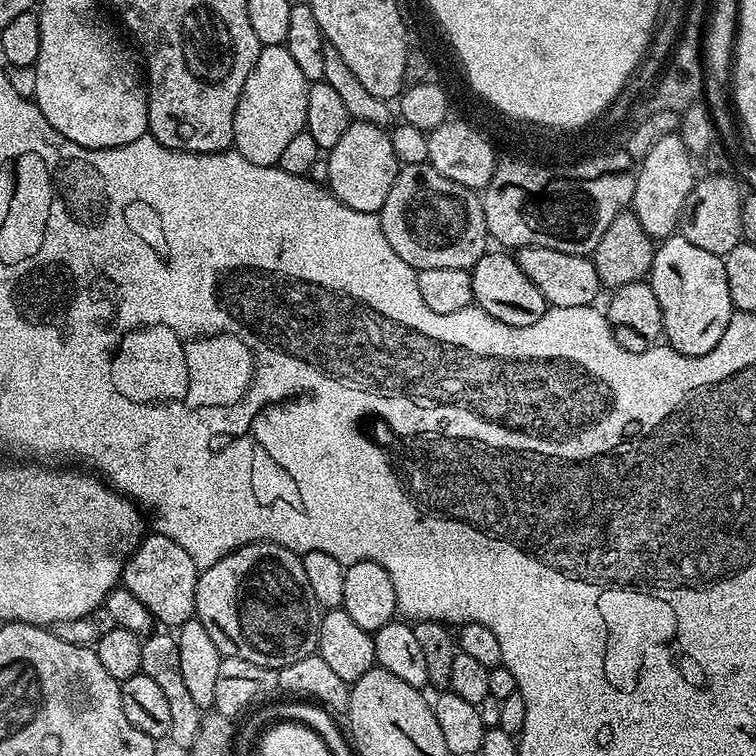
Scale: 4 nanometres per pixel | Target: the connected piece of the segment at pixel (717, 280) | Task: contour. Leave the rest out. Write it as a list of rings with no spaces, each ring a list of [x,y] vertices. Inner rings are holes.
[[[679,234],[666,236],[656,244],[650,283],[654,294],[658,294],[658,306],[662,306],[664,323],[662,336],[668,347],[678,350],[678,354],[687,356],[710,354],[710,350],[718,346],[722,334],[726,334],[726,326],[734,311],[730,286],[726,286],[726,266],[723,259],[710,254],[710,250],[702,250],[702,246],[694,246],[694,242],[690,242],[684,236]]]

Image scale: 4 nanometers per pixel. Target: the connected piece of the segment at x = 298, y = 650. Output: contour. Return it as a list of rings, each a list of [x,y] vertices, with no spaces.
[[[243,544],[203,569],[194,602],[195,619],[206,626],[221,657],[246,658],[254,666],[279,670],[317,651],[322,609],[310,590],[303,559],[281,544]]]

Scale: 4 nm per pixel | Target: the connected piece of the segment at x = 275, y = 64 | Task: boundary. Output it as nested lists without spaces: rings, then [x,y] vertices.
[[[265,44],[258,54],[258,62],[254,62],[254,70],[250,70],[250,78],[246,78],[246,86],[242,86],[242,94],[238,98],[238,106],[234,110],[234,150],[246,162],[254,162],[254,166],[267,168],[279,165],[284,147],[290,143],[294,134],[305,131],[306,94],[310,81],[302,74],[302,69],[294,63],[290,50],[283,44]]]

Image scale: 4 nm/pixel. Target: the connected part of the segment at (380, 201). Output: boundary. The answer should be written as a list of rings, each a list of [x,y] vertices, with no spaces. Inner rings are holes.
[[[352,120],[341,140],[327,149],[326,159],[326,184],[332,195],[338,197],[346,206],[350,206],[350,210],[379,213],[386,202],[386,194],[390,194],[390,186],[394,186],[398,171],[391,135],[381,125]]]

